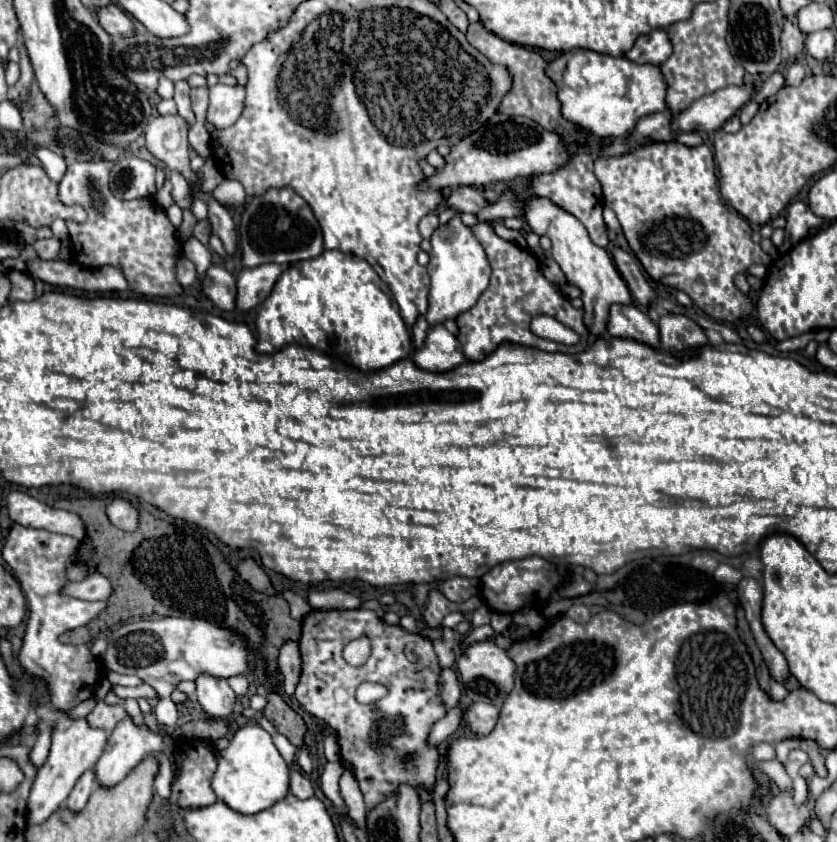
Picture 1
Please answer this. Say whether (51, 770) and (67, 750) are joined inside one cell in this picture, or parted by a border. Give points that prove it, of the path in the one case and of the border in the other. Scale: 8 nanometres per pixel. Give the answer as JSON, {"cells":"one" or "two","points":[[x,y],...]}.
{"cells":"one","points":[[68,764]]}

